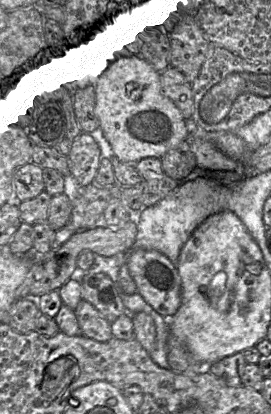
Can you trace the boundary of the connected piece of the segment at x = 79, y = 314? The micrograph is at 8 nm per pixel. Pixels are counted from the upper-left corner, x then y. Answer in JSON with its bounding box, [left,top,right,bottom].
[74,300,113,342]

